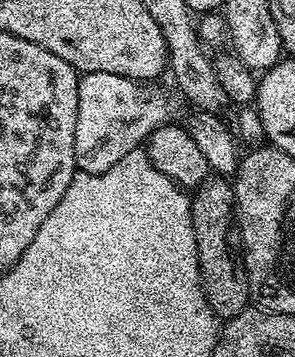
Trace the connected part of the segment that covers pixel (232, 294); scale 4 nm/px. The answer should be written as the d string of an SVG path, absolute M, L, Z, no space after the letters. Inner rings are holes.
M211 176L198 186L190 195L190 199L203 291L209 300L209 308L213 308L216 318L226 320L248 309L251 302L247 273L243 270L241 250L237 245L235 188L226 177Z

